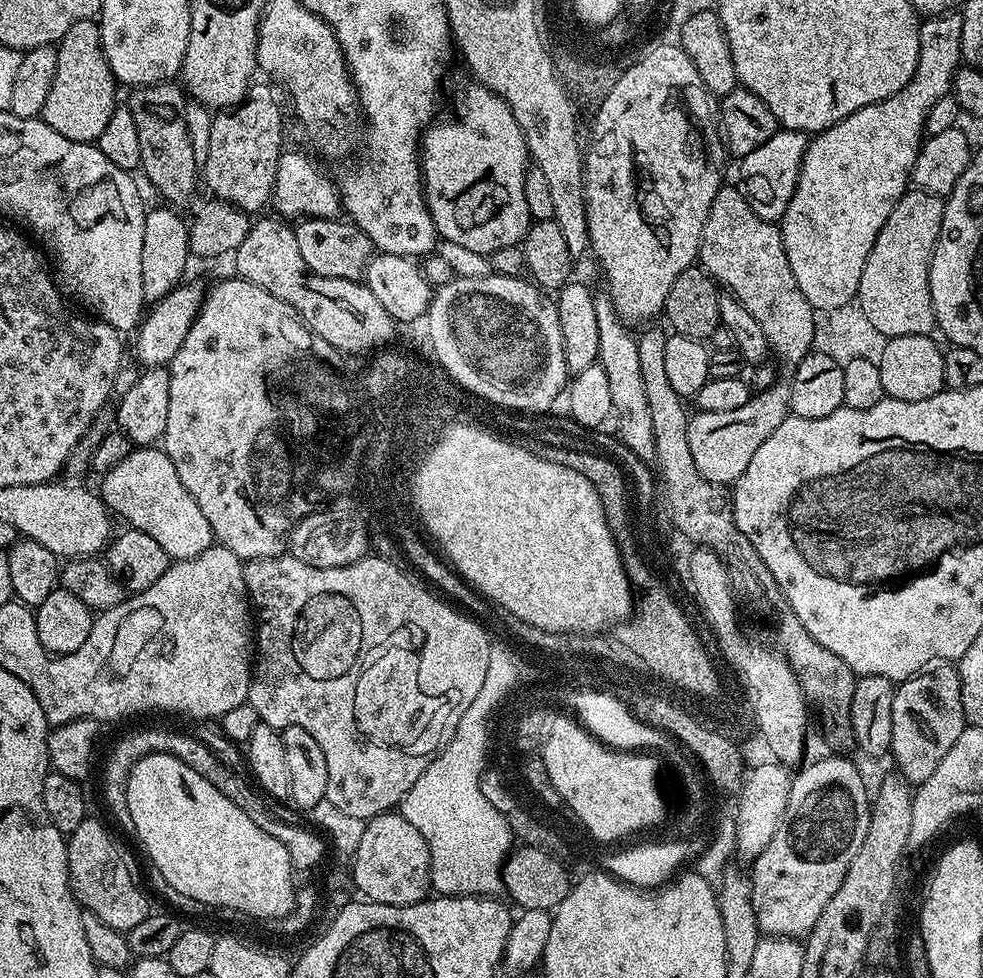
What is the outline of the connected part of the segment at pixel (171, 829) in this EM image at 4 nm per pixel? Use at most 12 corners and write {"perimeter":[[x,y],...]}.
{"perimeter":[[165,752],[127,819],[180,896],[260,920],[296,905],[286,846]]}

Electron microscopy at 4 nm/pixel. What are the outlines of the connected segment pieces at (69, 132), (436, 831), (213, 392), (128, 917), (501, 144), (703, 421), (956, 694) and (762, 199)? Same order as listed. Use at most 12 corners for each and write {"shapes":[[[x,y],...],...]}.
{"shapes":[[[74,22],[55,49],[42,119],[99,141],[118,81],[99,23]],[[493,643],[466,724],[398,805],[426,838],[432,888],[495,897],[512,852],[481,799],[484,712],[512,664]],[[249,280],[167,365],[162,447],[215,543],[281,555],[310,512],[266,370],[308,347]],[[85,818],[67,837],[81,909],[127,934],[150,914],[120,844]],[[472,82],[422,133],[440,240],[491,257],[534,222],[528,146]],[[773,386],[738,410],[688,421],[694,466],[735,485],[790,414]],[[960,673],[899,681],[890,760],[909,785],[934,774],[966,726]],[[777,130],[739,161],[758,218],[783,218],[809,137]]]}

